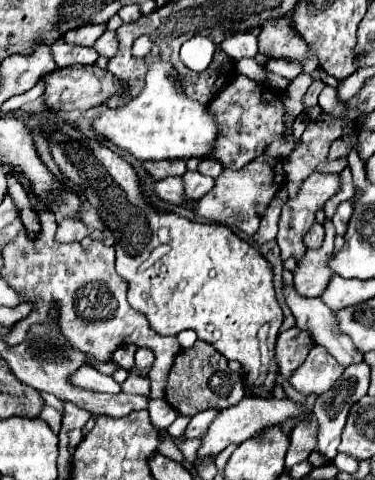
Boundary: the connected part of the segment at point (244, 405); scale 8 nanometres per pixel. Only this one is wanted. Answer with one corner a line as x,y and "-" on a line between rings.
308,395
306,397
306,405
298,405
294,403
292,399
258,399
258,397
244,397
238,405
234,407
228,407
224,409
222,413
218,413
218,417
210,423
206,435
200,439
200,447
196,451
196,457
202,459
202,457
208,457
208,455
218,455
220,451
224,451
228,445
240,445
242,441
254,437
258,431
266,429
266,427
272,427
272,425
278,425
282,421
288,421
290,417
296,417
300,419
300,413
304,409
312,409
314,407
314,401
316,401
316,395

